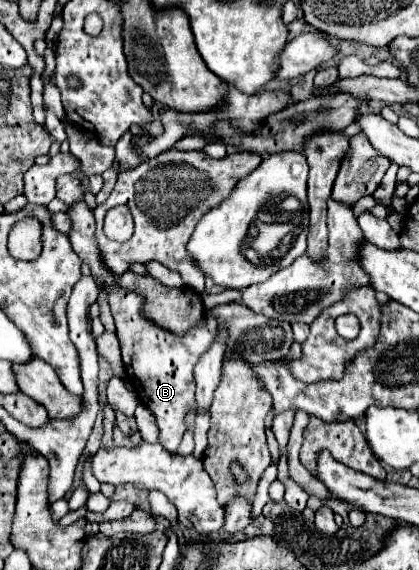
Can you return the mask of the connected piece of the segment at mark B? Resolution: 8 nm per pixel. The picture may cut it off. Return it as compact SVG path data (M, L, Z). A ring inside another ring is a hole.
M77 202L67 212L73 220L73 230L69 234L69 240L73 244L75 254L91 268L93 280L97 280L99 288L105 288L107 302L111 308L111 314L115 318L117 326L117 338L121 346L121 358L125 364L125 370L129 370L129 376L133 380L135 392L143 406L147 406L153 416L155 424L159 428L159 442L167 452L175 452L179 442L183 440L183 434L187 432L185 416L189 410L197 412L195 402L195 380L193 380L193 366L197 364L199 356L209 348L209 342L213 342L213 334L217 332L217 320L211 312L205 314L205 320L191 326L183 336L177 336L155 322L151 322L143 314L145 298L121 288L117 284L117 276L109 272L103 264L101 250L97 246L95 238L95 218L93 212L85 206L85 202Z

